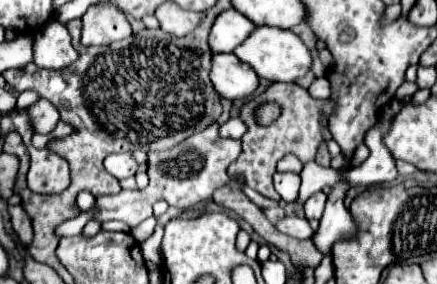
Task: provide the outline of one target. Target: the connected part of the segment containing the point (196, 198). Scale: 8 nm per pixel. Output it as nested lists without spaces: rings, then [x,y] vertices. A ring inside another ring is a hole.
[[[212,122],[206,130],[200,134],[192,134],[192,138],[186,138],[184,142],[176,144],[170,150],[164,152],[148,152],[146,166],[148,166],[148,178],[150,184],[146,188],[148,192],[148,206],[146,212],[152,216],[152,202],[156,200],[166,200],[168,204],[188,210],[200,202],[206,202],[212,198],[216,188],[230,186],[234,190],[242,190],[242,184],[232,180],[228,176],[228,166],[234,162],[240,153],[242,146],[240,140],[224,138],[220,136],[220,124]]]

